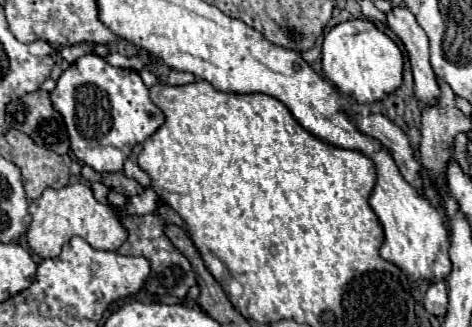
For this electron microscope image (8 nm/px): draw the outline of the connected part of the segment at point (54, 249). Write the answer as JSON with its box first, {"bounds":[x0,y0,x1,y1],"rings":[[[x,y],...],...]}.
{"bounds":[27,184,127,258],"rings":[[[69,184],[59,190],[45,188],[41,198],[29,204],[29,212],[33,222],[27,230],[27,242],[29,248],[41,258],[55,258],[61,252],[61,246],[73,236],[81,236],[97,250],[117,250],[127,240],[127,230],[115,216],[113,208],[99,202],[87,184]]]}

